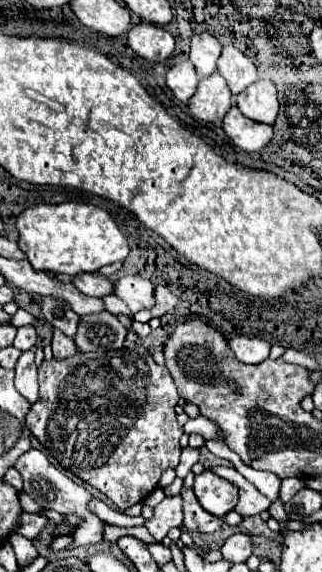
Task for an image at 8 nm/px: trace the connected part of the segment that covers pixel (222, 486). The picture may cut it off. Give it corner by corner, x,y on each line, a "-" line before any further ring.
203,471
201,475
195,475
193,489
201,507
215,517
223,517
233,511
239,499
235,485
215,475
213,471

